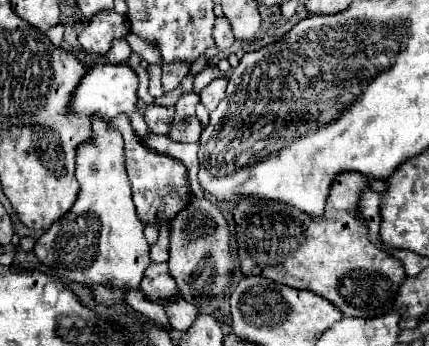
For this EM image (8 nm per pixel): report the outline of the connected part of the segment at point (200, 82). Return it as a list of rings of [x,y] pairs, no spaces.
[[[205,68],[205,70],[201,70],[201,72],[195,76],[195,86],[193,86],[193,90],[200,93],[213,78],[229,78],[229,74],[231,74],[231,72],[221,72],[219,68],[215,68],[215,70]]]

